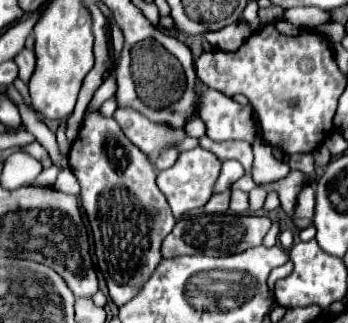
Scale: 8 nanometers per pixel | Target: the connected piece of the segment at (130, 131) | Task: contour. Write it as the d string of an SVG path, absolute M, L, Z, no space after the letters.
M117 109L113 117L123 129L125 137L147 155L169 149L173 143L185 137L183 131L171 129L167 123L151 123L133 109Z

